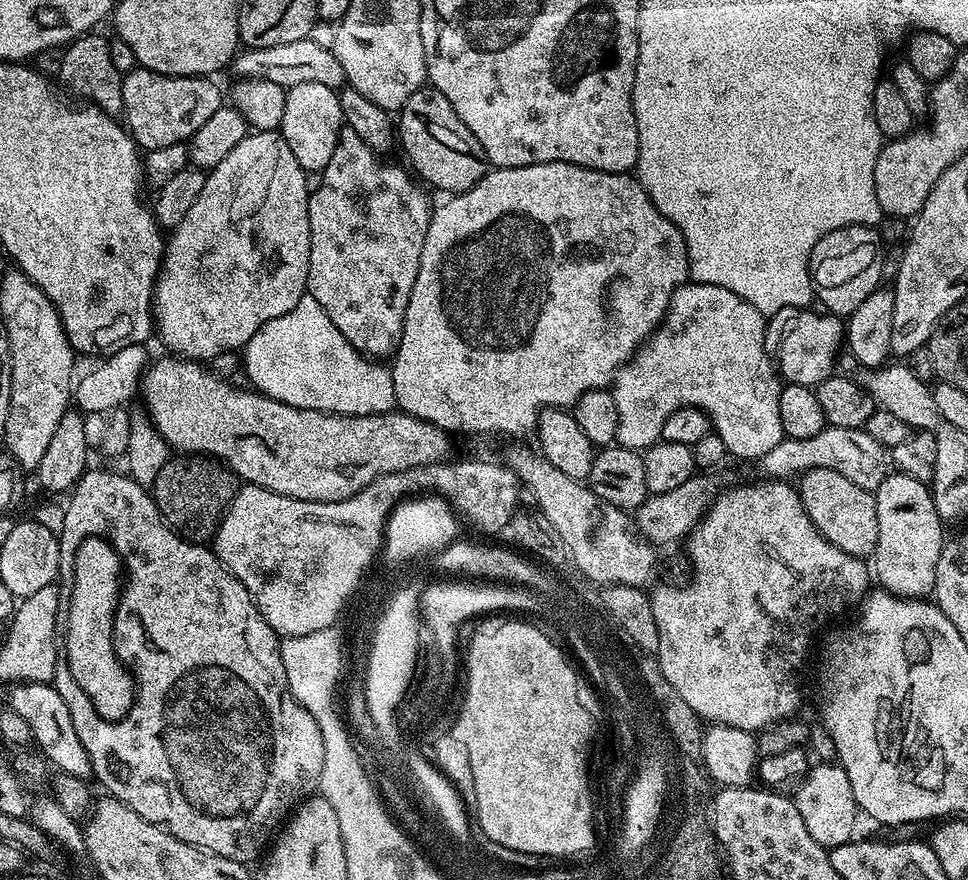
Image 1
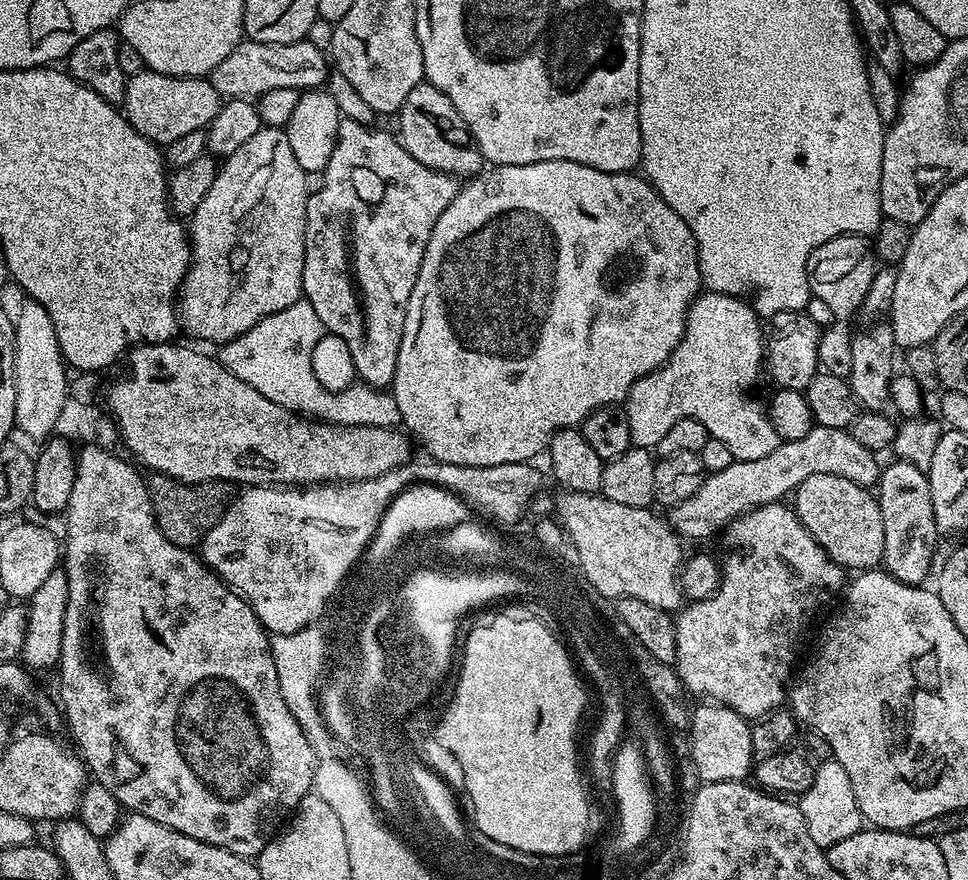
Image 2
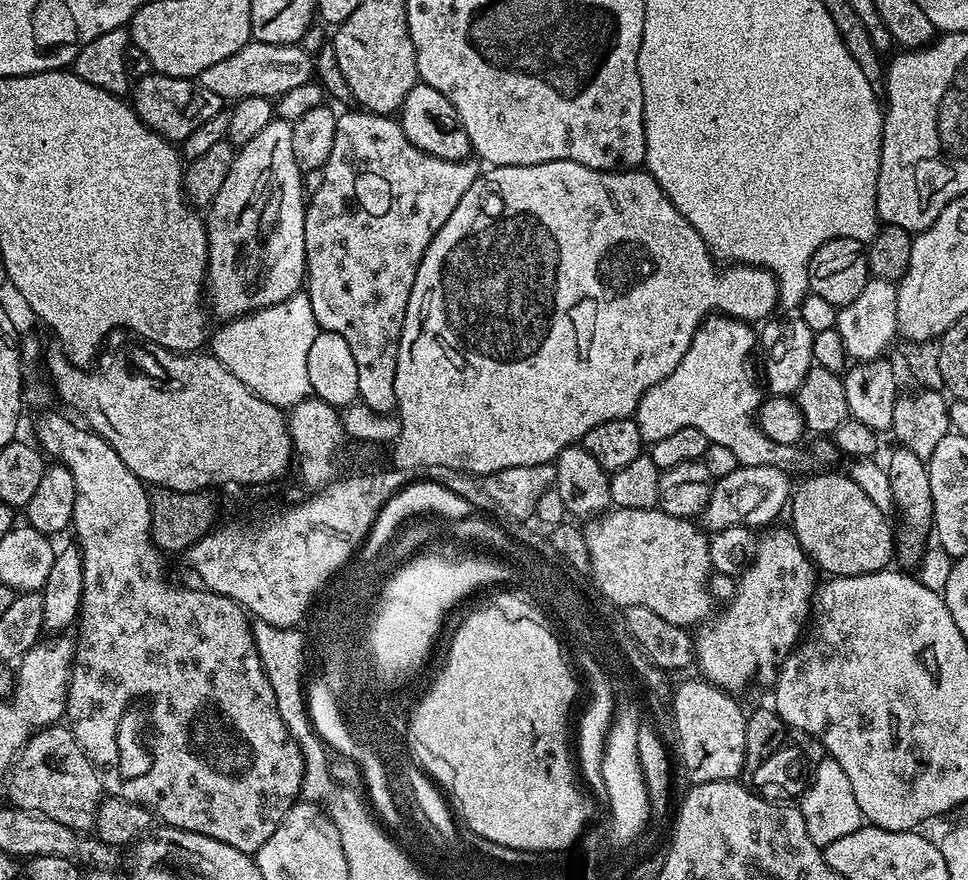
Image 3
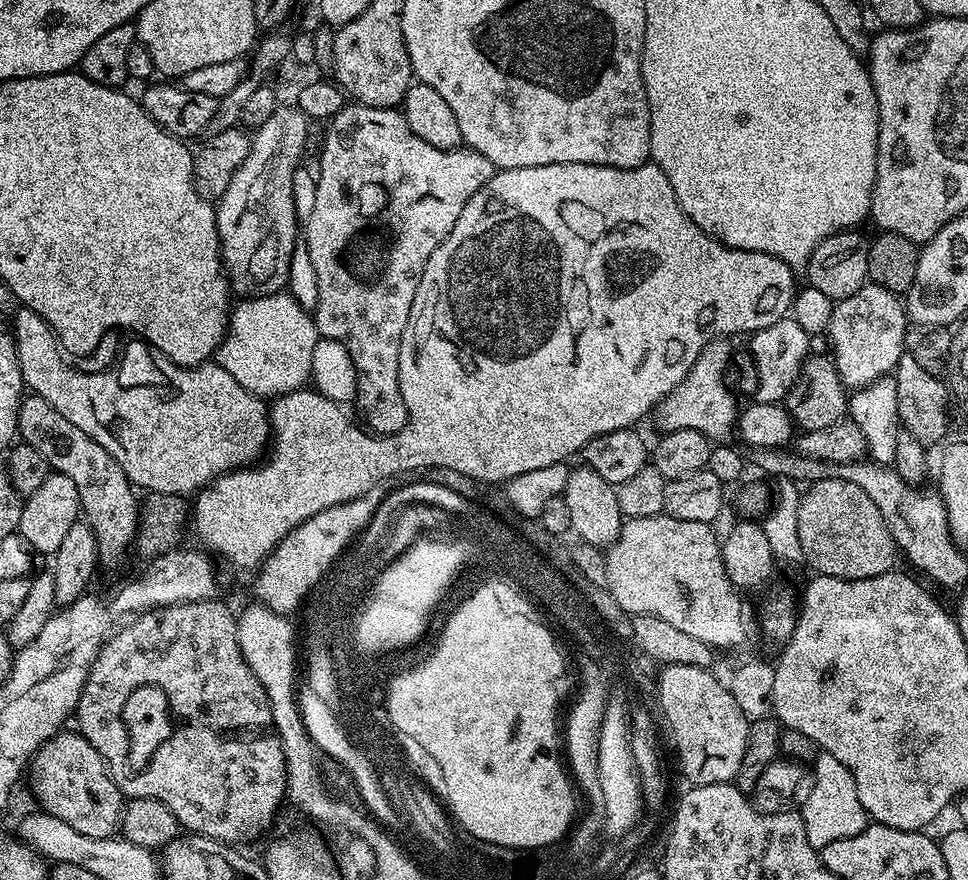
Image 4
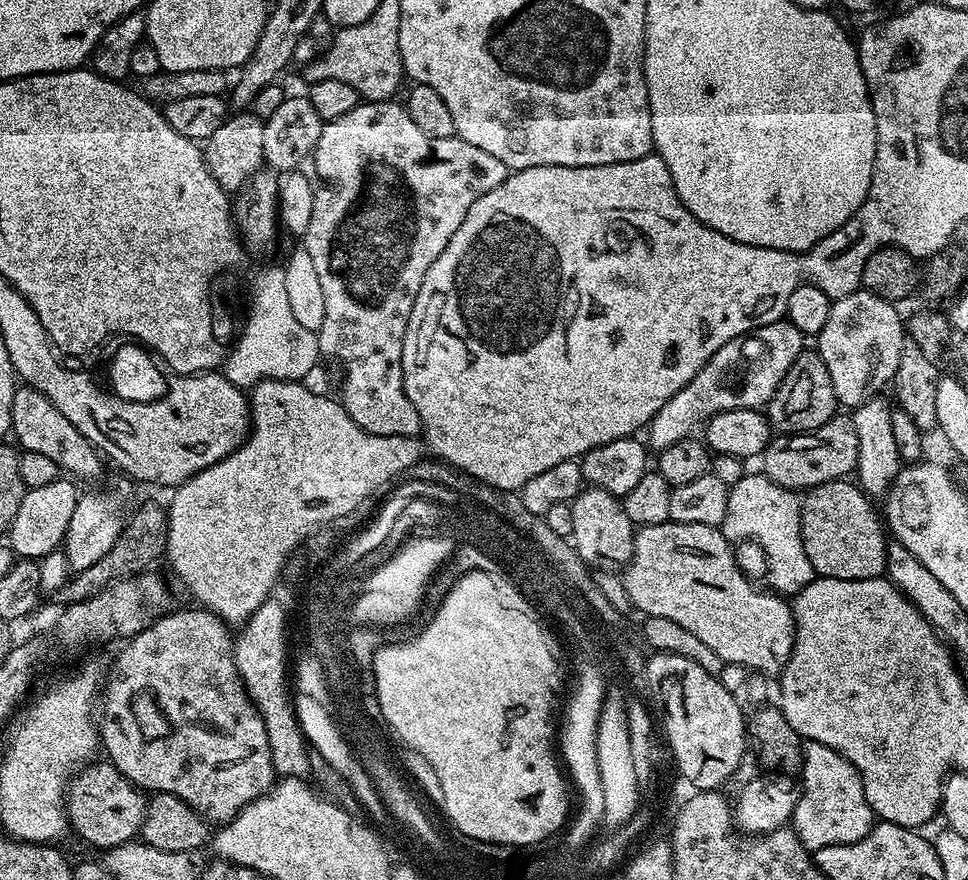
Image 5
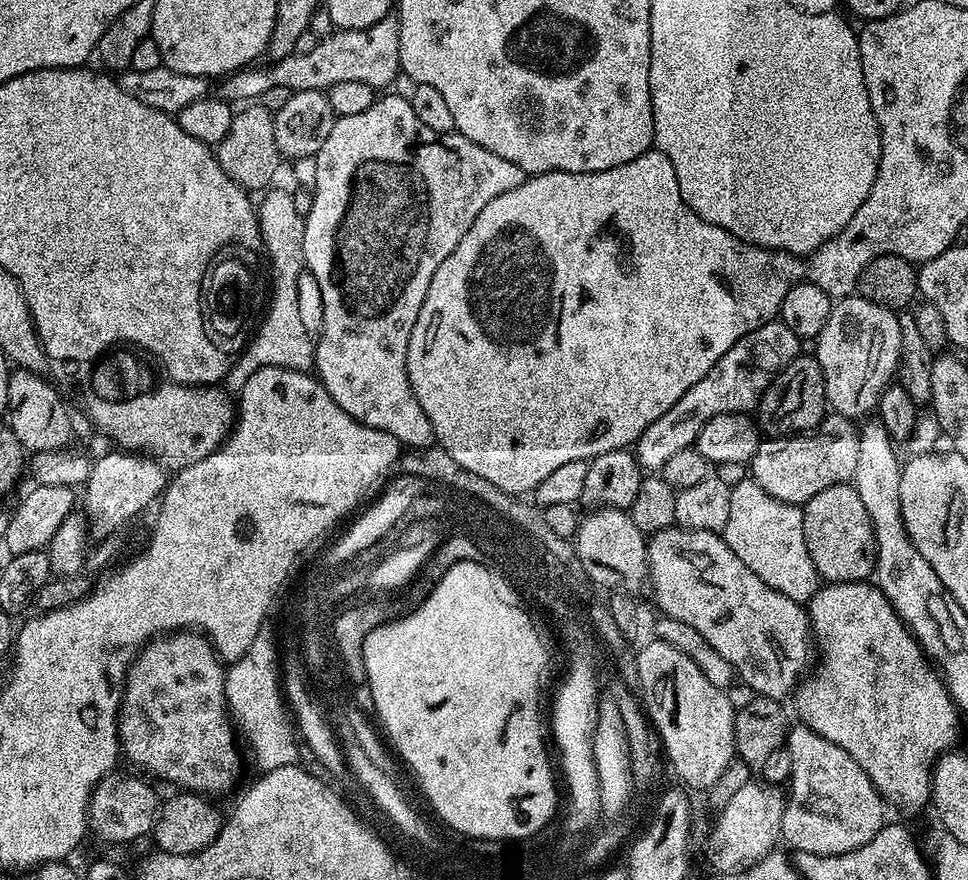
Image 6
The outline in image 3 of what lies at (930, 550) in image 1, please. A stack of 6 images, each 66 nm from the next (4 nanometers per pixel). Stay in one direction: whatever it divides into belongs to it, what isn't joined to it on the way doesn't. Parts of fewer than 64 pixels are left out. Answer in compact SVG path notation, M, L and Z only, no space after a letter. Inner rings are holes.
M899 446L893 449L892 457L886 460L890 494L895 511L904 515L904 528L897 527L894 532L894 560L901 569L912 570L924 556L924 547L928 538L930 542L930 529L933 527L930 474L926 461L918 458L918 454Z

